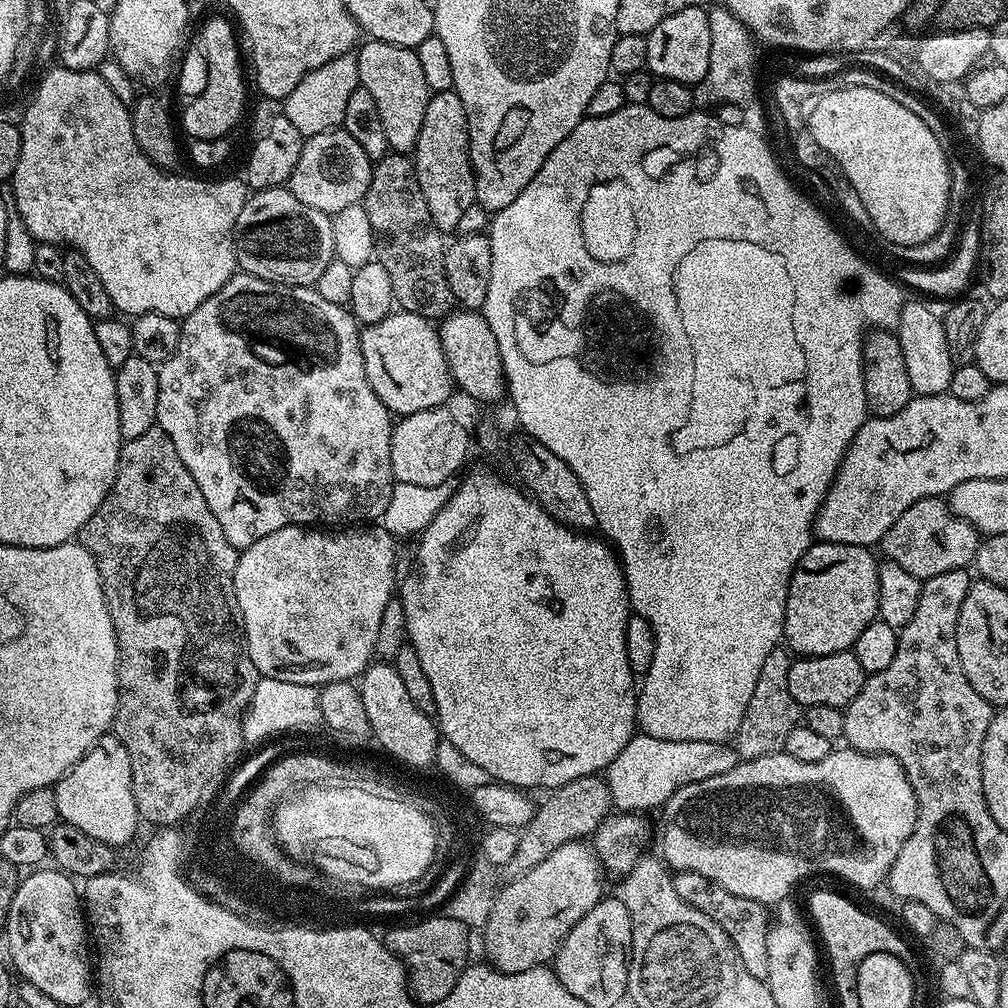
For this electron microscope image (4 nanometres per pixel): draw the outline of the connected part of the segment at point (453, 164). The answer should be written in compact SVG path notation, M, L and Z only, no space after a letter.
M456 91L429 95L422 130L418 130L414 163L422 198L426 198L426 206L430 206L430 218L434 218L441 232L455 233L462 214L476 203L476 173L472 171L468 149L466 106L462 106L462 98L458 98Z

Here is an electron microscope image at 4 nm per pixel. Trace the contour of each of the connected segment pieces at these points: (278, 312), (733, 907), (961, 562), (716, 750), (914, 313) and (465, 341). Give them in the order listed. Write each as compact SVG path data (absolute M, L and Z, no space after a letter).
M246 271L230 277L218 294L210 294L210 298L206 298L198 310L183 317L178 346L174 346L174 354L170 354L167 362L158 368L156 422L159 428L166 430L166 434L170 434L170 442L174 442L178 458L182 458L194 482L198 482L198 490L202 490L206 506L214 510L214 518L218 518L218 526L222 526L222 534L226 534L237 550L248 548L258 542L258 538L266 538L266 534L274 534L274 530L289 528L292 524L336 526L339 520L376 522L383 517L386 506L390 506L394 483L390 460L394 416L382 398L374 394L366 378L366 366L362 362L360 349L360 330L361 325L345 305L326 302L326 298L322 298L315 287L266 282Z
M676 872L672 881L674 890L678 890L678 894L686 903L702 910L702 914L706 914L714 922L718 922L718 926L722 926L722 930L732 939L732 945L736 947L736 952L742 958L742 966L746 966L746 970L750 970L754 978L767 981L770 966L770 954L766 950L770 927L769 909L750 898L730 894L730 890L710 882L710 878L702 878L702 874Z
M931 496L925 500L914 502L914 506L910 506L910 510L906 510L902 514L902 518L898 518L898 522L894 522L894 526L890 526L890 530L886 530L882 549L884 548L883 555L887 559L898 562L898 566L902 566L902 570L914 574L923 582L934 578L934 574L946 574L946 570L967 569L976 559L976 551L981 539L981 533L977 532L973 524L952 513L947 499Z
M643 734L633 736L630 742L610 762L606 769L606 779L610 798L613 805L624 814L645 814L651 808L656 810L663 809L664 803L674 795L682 786L690 786L690 782L702 782L706 778L714 778L714 774L726 774L726 770L734 770L734 766L740 763L739 754L736 753L735 747L731 743L725 742L666 742L662 738L650 738Z
M905 299L894 334L902 346L902 358L906 362L906 374L916 396L943 396L950 386L952 369L950 346L946 343L946 330L941 313L935 312L920 300Z
M453 310L439 321L438 331L442 354L446 354L446 366L450 366L453 385L484 404L505 399L506 381L502 354L498 350L498 338L494 338L494 330L490 330L490 322L486 322L483 311Z

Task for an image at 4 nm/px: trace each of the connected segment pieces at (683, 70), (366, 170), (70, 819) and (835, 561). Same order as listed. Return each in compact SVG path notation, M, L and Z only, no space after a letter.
M687 8L662 18L654 30L647 33L646 68L653 77L662 80L677 80L695 86L703 79L710 61L710 22L704 8Z
M342 126L331 128L305 139L298 166L294 166L294 174L286 187L305 206L314 206L314 210L334 214L338 210L346 210L346 206L363 201L370 186L373 163L366 150L362 150L362 146L350 138L346 129Z
M105 734L54 787L63 823L78 826L78 830L98 842L113 846L131 842L138 825L138 813L132 793L130 754L119 736Z
M814 542L804 551L804 557L800 559L790 578L784 619L784 640L797 657L825 656L849 651L858 642L858 634L862 634L862 630L866 630L866 626L877 619L878 560L870 553L868 548L823 542Z

